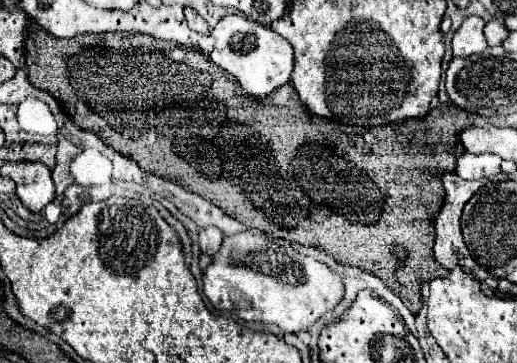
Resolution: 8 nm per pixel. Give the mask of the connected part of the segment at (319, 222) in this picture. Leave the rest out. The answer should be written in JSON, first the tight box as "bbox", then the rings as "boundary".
{"bbox":[25,27,475,313],"boundary":[[[35,27],[25,33],[25,63],[33,87],[51,93],[75,125],[95,131],[103,143],[135,159],[141,169],[201,195],[247,227],[321,249],[341,263],[373,273],[403,299],[405,307],[419,313],[421,285],[447,273],[447,269],[437,267],[431,257],[431,243],[435,241],[431,223],[435,221],[439,203],[443,203],[443,185],[439,179],[443,171],[455,169],[455,159],[463,153],[459,131],[467,125],[475,125],[475,115],[455,105],[437,105],[425,117],[405,119],[401,125],[353,127],[313,113],[311,119],[303,119],[303,115],[295,115],[295,103],[279,103],[275,123],[279,123],[283,131],[271,131],[271,143],[275,143],[275,155],[271,155],[271,147],[259,139],[259,127],[255,127],[255,119],[251,119],[255,97],[239,95],[235,77],[227,79],[227,75],[219,75],[215,95],[195,103],[195,111],[183,111],[183,115],[155,115],[155,111],[147,111],[143,79],[151,75],[151,47],[163,47],[163,43],[155,43],[155,37],[145,33],[113,31],[55,39],[41,27]]]}

